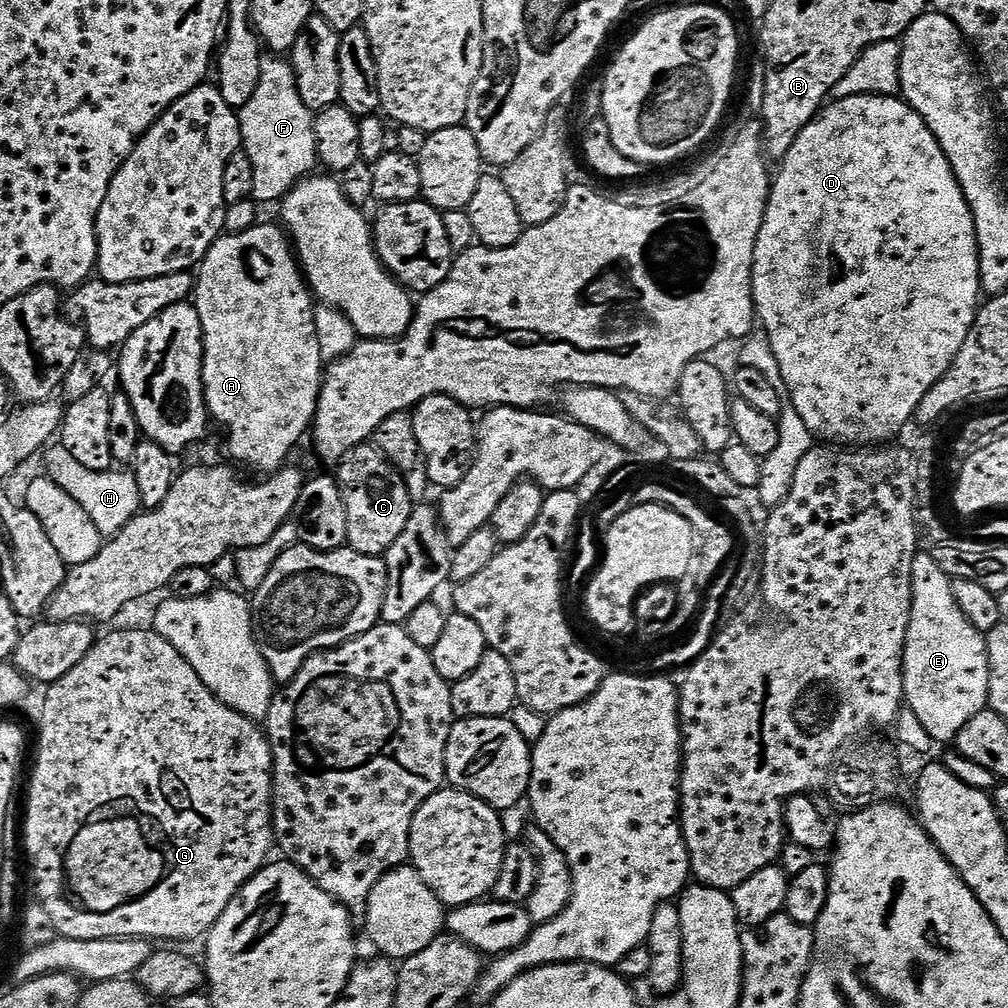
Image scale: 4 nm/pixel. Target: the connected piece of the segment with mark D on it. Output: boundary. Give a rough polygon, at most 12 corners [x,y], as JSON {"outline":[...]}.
{"outline":[[832,100],[752,297],[790,407],[884,446],[982,303],[907,100]]}

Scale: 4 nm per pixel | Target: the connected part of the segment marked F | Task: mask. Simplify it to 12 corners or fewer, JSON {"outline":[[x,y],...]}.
{"outline":[[261,59],[239,109],[251,199],[283,201],[317,167],[314,113],[287,59]]}

